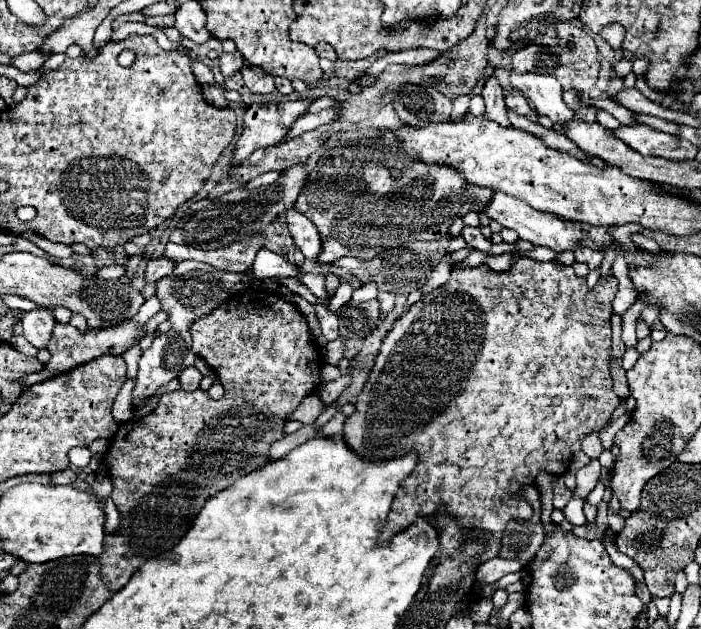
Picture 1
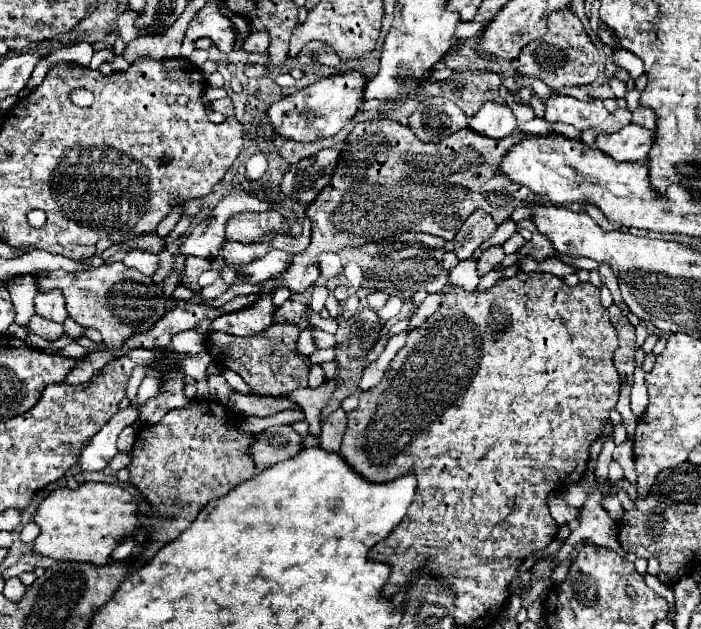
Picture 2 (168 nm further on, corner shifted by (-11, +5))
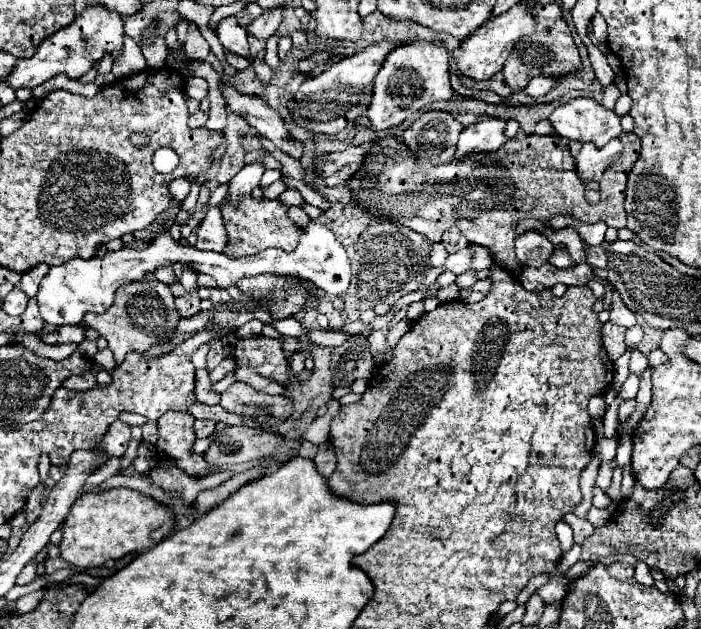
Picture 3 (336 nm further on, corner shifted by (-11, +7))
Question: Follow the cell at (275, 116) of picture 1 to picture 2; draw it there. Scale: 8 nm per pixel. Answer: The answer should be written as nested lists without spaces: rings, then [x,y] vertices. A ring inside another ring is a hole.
[[[361,70],[353,72],[339,72],[337,76],[319,80],[293,96],[285,96],[279,102],[271,104],[267,108],[267,118],[269,122],[273,120],[275,134],[287,138],[287,140],[297,140],[297,142],[313,142],[319,138],[327,138],[337,134],[349,118],[357,114],[357,110],[363,104],[363,86],[365,86],[365,76]]]

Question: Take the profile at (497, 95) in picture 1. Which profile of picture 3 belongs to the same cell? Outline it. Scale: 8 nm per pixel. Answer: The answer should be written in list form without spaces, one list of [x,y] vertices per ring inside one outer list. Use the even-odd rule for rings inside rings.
[[[485,118],[475,122],[473,126],[461,132],[455,158],[461,160],[463,156],[469,156],[469,154],[499,150],[501,144],[507,140],[503,130],[505,130],[505,120],[501,122],[497,118]]]

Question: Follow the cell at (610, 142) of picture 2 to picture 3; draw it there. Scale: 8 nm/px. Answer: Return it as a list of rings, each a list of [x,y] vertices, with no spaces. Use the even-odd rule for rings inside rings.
[[[619,138],[609,140],[607,146],[601,150],[597,150],[593,144],[583,144],[579,156],[575,158],[575,170],[579,172],[579,178],[583,178],[585,184],[599,182],[605,168],[621,156],[621,150],[623,144],[619,142]]]

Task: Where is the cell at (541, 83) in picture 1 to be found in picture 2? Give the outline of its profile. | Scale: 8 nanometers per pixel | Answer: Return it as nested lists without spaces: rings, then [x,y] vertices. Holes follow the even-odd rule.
[[[555,94],[547,98],[545,102],[545,120],[551,122],[565,122],[575,126],[577,130],[587,130],[587,128],[597,128],[599,132],[615,132],[623,128],[625,124],[631,122],[631,112],[629,110],[615,110],[615,114],[609,114],[601,100],[595,102],[581,102],[571,96],[561,96]]]

